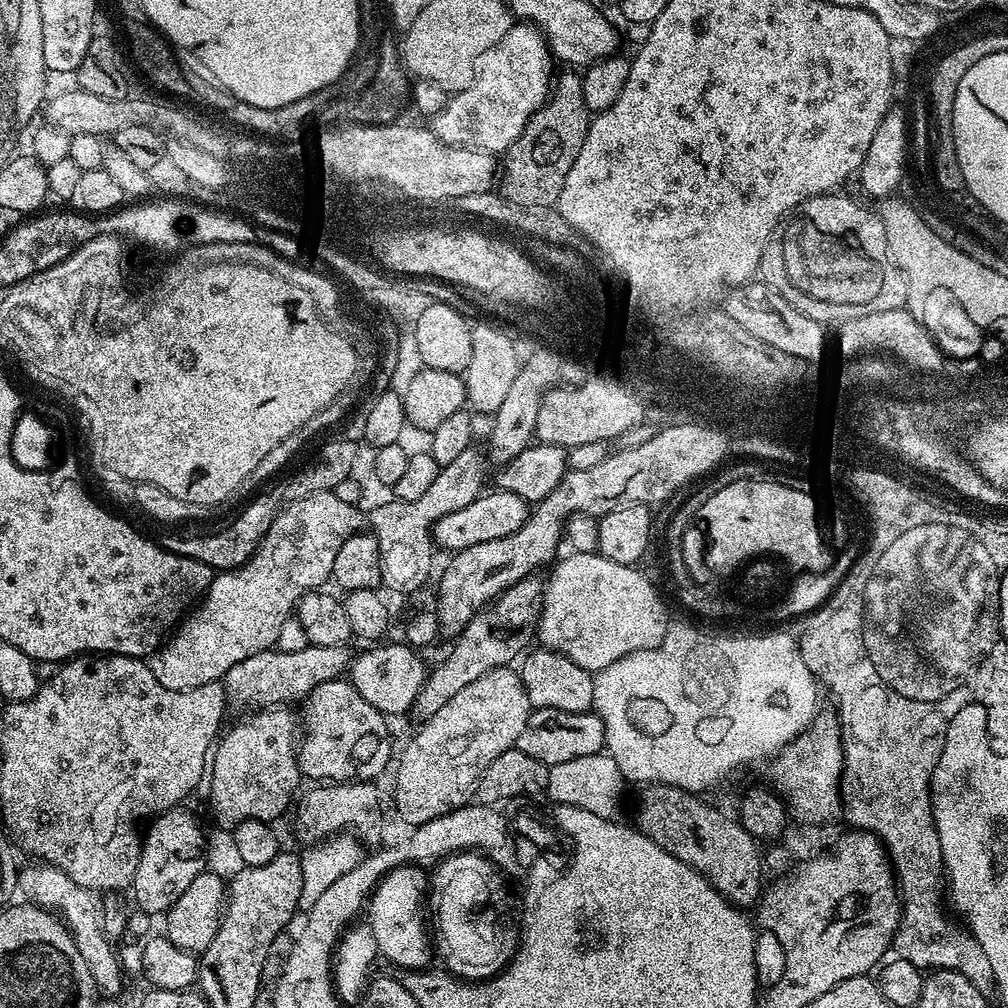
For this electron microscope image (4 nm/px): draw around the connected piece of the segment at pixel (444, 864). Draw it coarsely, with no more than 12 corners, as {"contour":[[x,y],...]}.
{"contour":[[482,854],[430,876],[434,942],[472,982],[514,944],[504,879]]}

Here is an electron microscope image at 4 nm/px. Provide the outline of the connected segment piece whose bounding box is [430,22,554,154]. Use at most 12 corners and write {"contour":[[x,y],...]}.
{"contour":[[513,23],[431,117],[452,148],[507,152],[553,87],[535,24]]}

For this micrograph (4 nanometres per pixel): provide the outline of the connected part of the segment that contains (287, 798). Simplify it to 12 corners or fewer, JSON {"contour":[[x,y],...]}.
{"contour":[[284,706],[240,718],[210,756],[225,830],[276,822],[302,777]]}

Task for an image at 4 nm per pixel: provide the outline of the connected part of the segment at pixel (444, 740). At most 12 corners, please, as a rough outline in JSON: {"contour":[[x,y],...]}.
{"contour":[[490,670],[419,725],[394,775],[415,826],[464,807],[533,711]]}

